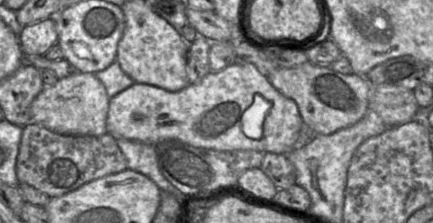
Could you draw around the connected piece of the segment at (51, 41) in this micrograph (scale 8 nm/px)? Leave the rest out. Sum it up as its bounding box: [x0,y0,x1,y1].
[18,19,58,56]

